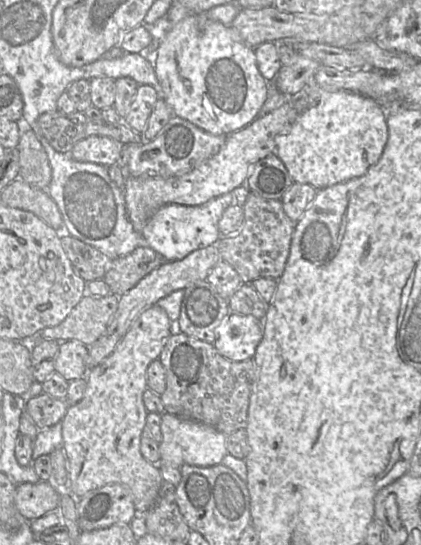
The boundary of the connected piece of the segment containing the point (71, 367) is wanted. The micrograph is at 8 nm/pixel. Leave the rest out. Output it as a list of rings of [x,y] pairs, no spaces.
[[[77,340],[59,342],[55,371],[67,381],[86,377],[89,346]]]

